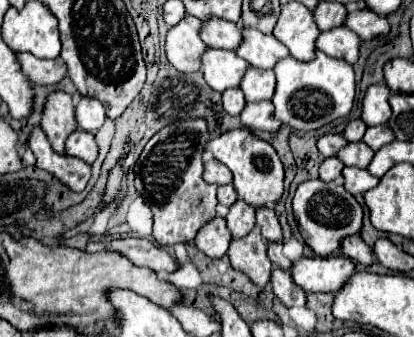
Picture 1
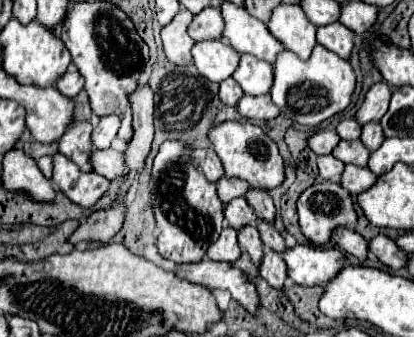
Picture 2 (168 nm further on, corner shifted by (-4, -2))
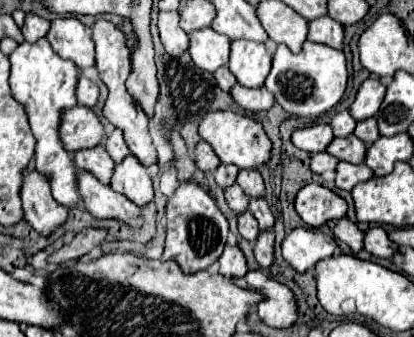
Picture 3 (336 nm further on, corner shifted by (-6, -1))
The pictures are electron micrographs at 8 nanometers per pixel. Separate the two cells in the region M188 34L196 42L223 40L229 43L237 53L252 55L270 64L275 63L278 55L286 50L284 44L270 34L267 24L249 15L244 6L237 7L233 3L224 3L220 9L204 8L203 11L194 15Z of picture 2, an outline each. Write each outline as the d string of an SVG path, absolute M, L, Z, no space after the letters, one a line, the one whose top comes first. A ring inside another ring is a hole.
M224 3L220 8L224 19L225 42L239 54L248 54L273 64L282 51L284 44L273 37L267 24L248 14L245 7L237 7L233 3Z
M206 7L197 15L188 29L188 34L196 42L225 40L224 38L225 22L222 18L222 12L216 7Z

